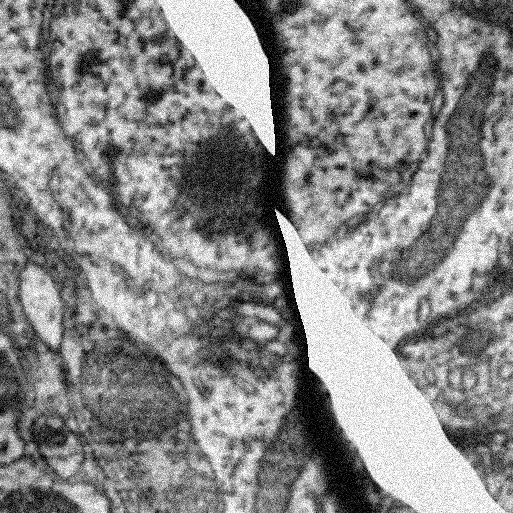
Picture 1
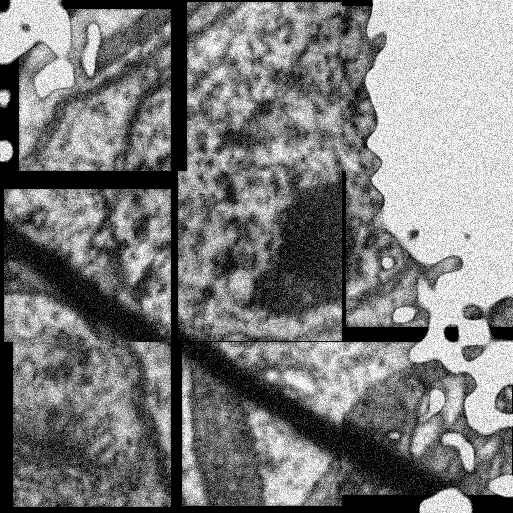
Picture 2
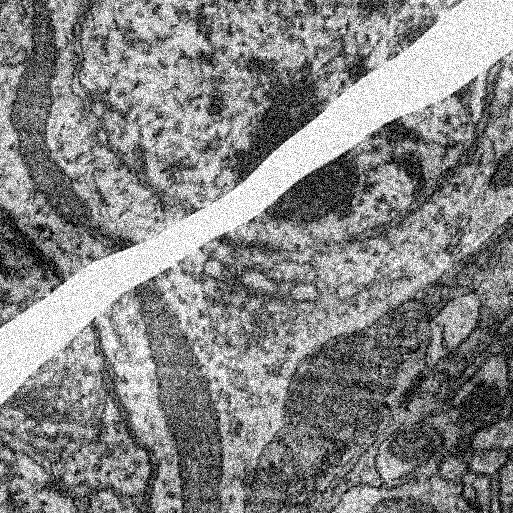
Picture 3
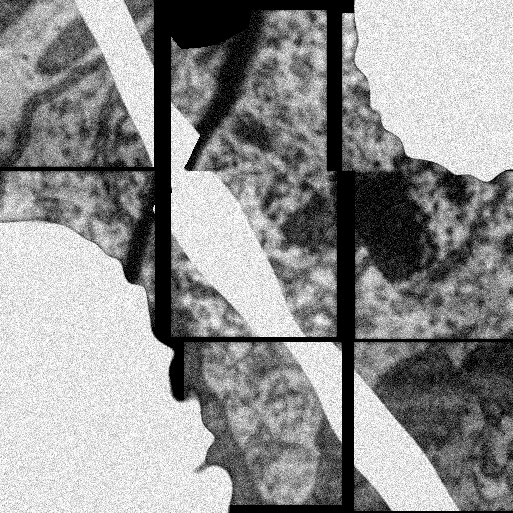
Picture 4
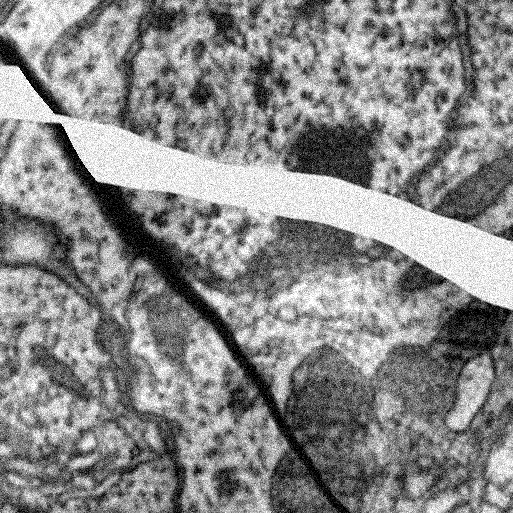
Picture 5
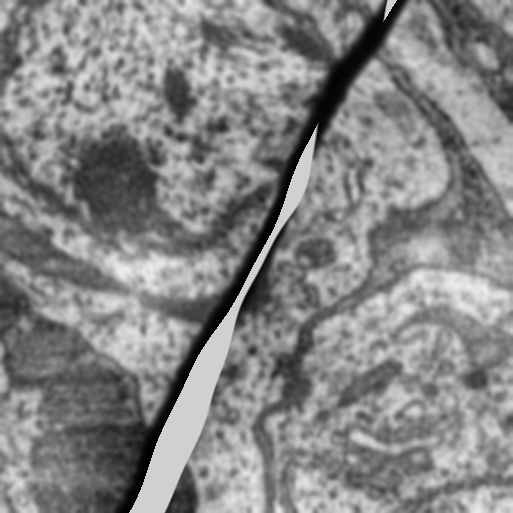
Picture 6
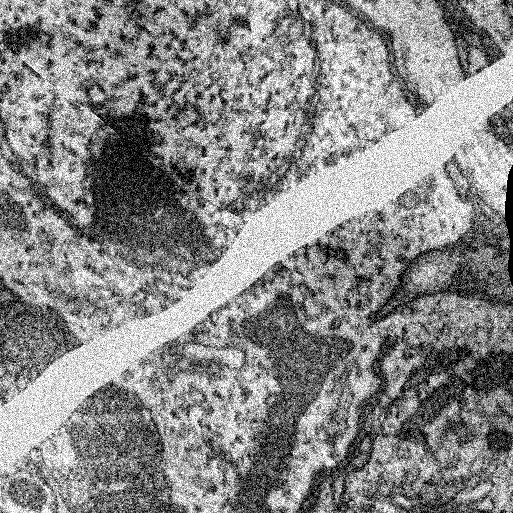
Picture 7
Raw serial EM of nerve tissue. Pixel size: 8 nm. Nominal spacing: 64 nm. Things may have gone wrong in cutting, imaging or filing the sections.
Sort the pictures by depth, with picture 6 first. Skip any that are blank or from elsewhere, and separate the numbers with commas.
6, 5, 7, 4, 2, 3, 1

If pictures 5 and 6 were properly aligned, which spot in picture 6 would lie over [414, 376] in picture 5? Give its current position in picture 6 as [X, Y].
[51, 350]

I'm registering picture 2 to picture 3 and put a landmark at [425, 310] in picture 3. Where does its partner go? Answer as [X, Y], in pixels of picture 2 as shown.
[412, 391]

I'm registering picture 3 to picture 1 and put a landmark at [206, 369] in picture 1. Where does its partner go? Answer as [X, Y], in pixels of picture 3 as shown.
[274, 349]

